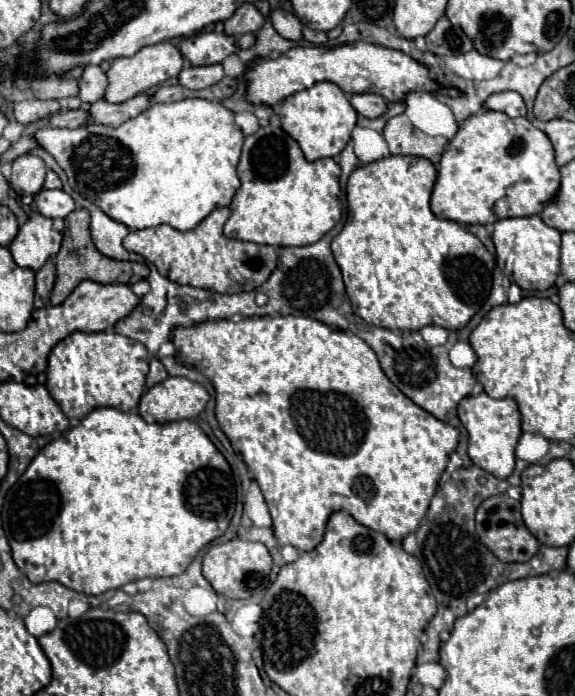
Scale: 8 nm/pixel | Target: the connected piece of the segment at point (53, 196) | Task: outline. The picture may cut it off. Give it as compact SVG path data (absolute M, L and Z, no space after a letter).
M41 190L35 202L39 214L45 218L65 218L75 210L73 198L65 190Z

